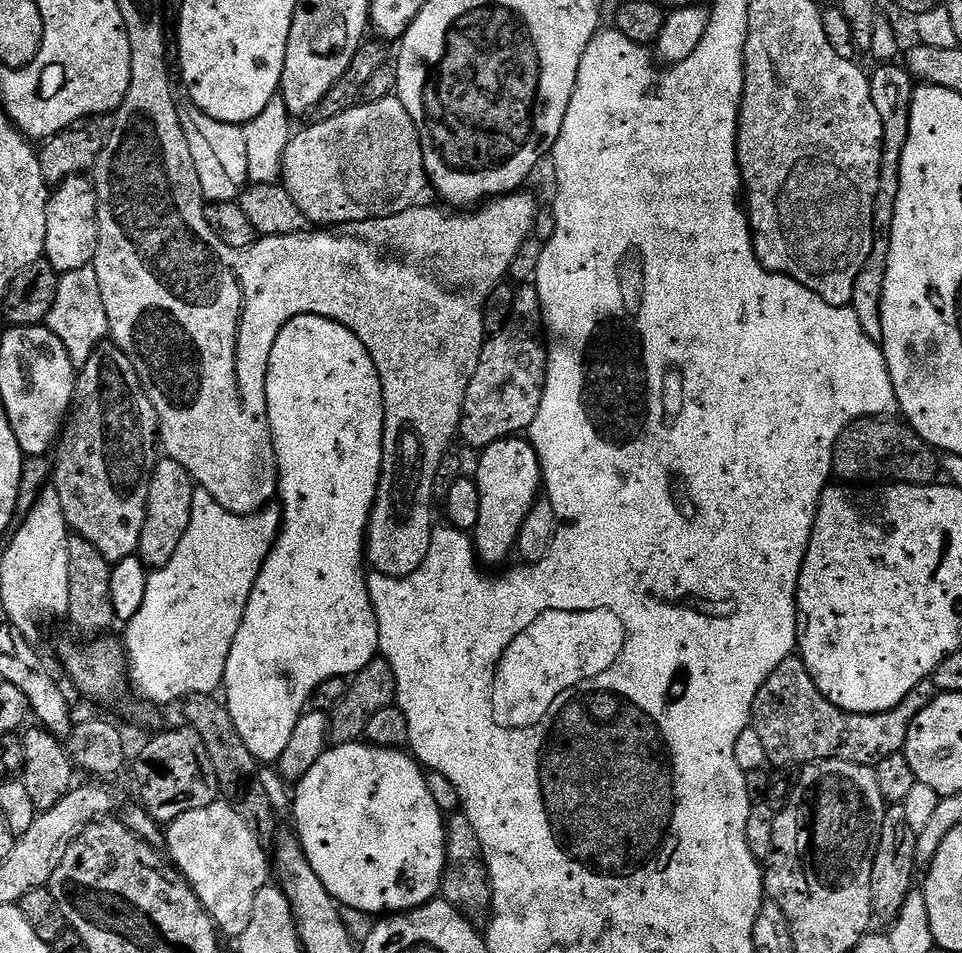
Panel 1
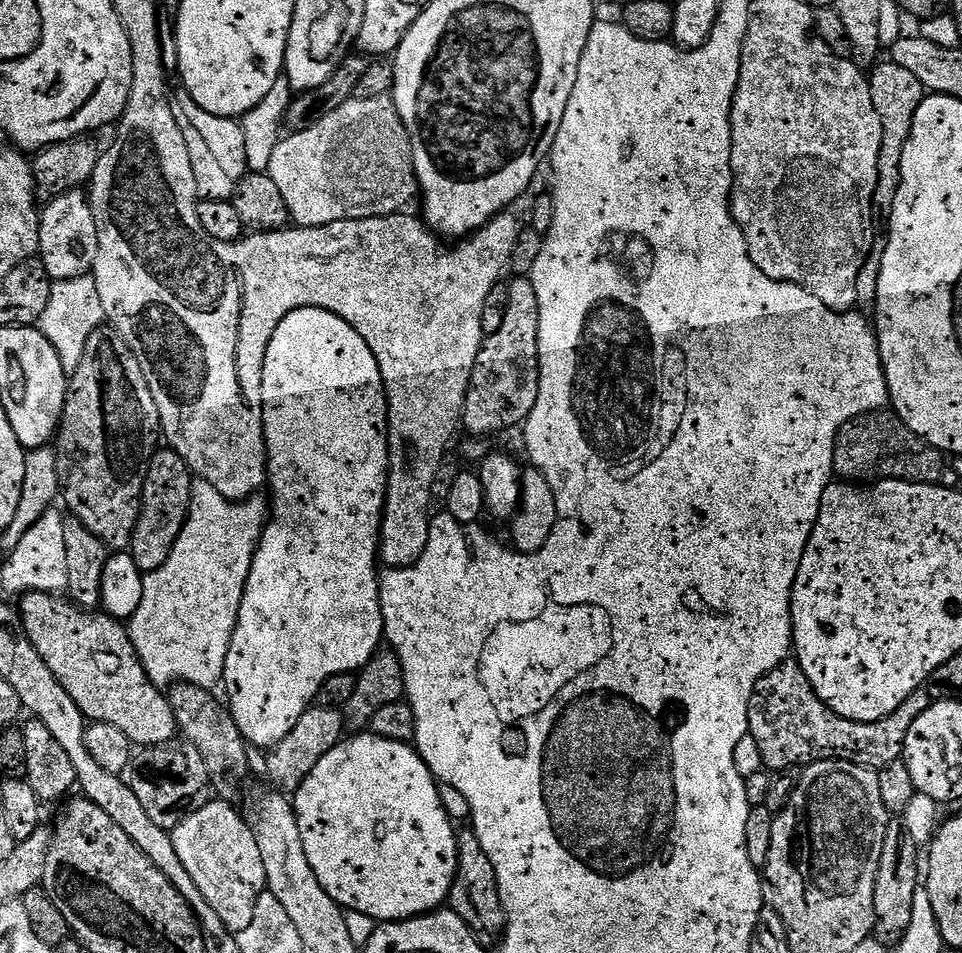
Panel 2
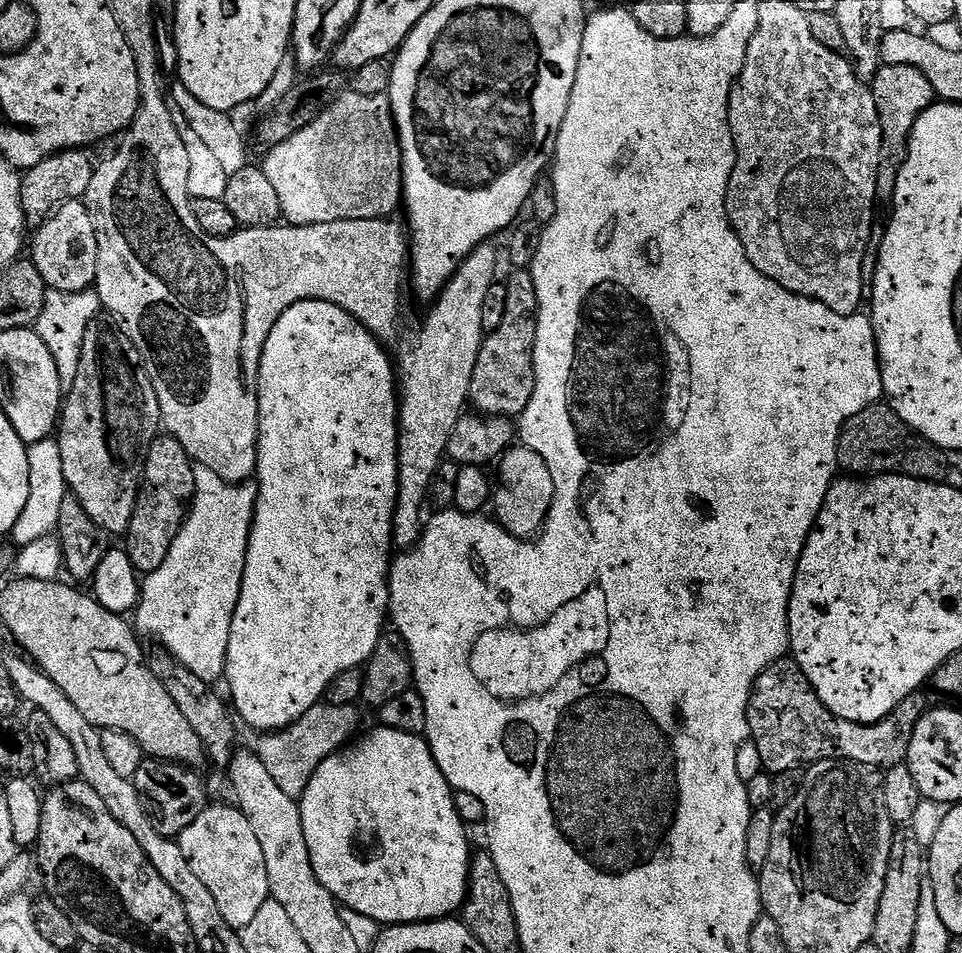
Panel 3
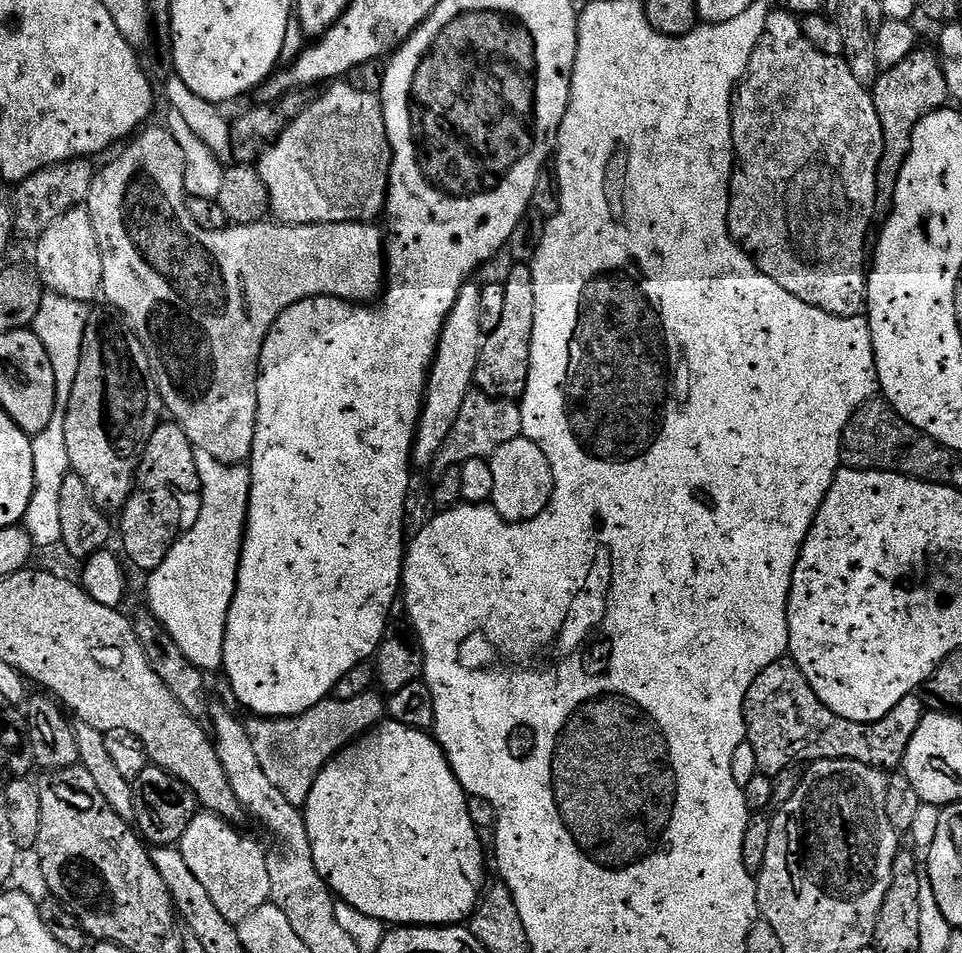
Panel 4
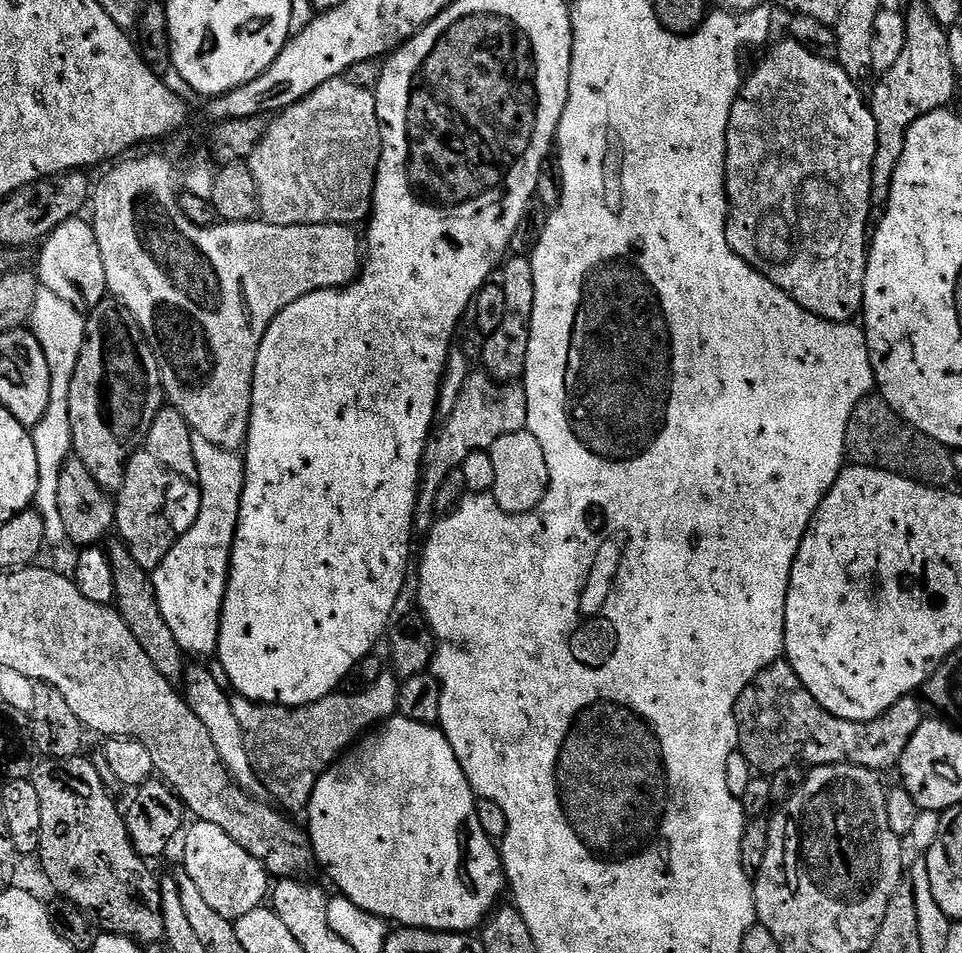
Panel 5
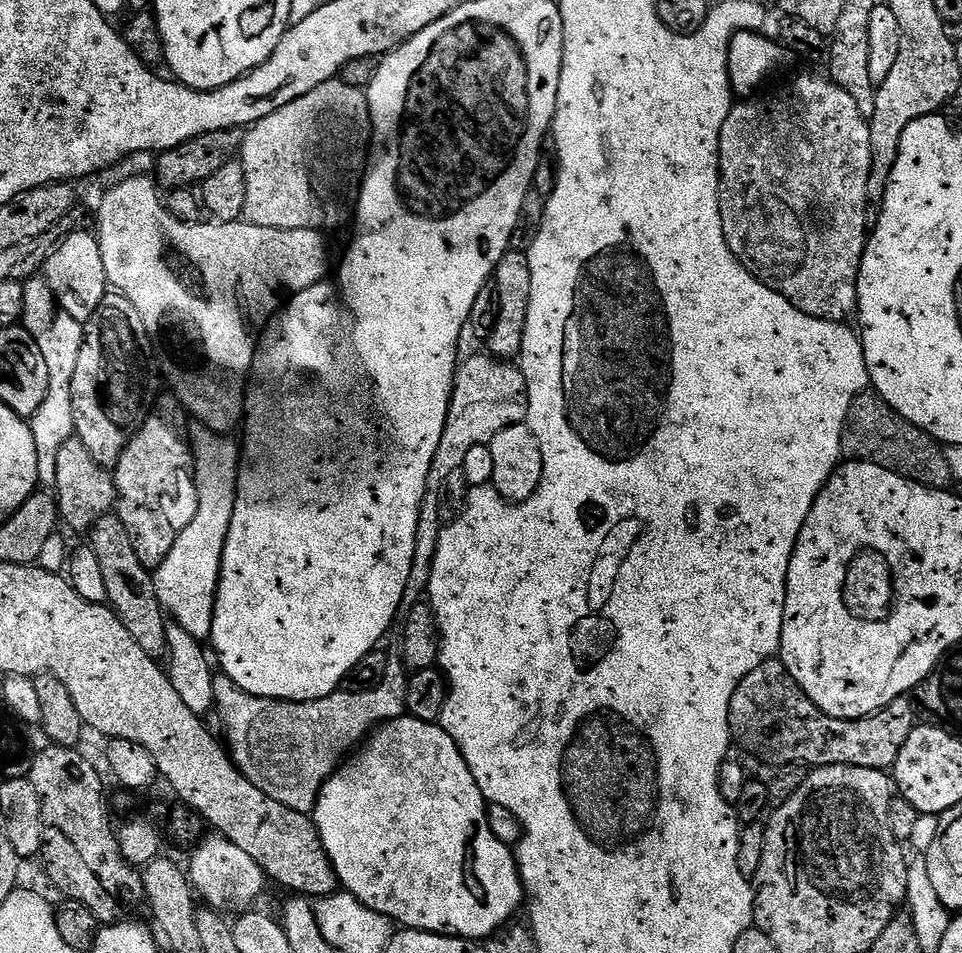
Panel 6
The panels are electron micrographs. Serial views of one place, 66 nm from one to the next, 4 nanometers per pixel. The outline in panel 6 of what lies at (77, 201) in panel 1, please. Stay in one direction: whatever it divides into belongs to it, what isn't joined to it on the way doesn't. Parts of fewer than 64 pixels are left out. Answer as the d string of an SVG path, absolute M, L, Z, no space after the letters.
M77 230L69 232L48 255L48 261L42 269L43 279L48 281L50 290L56 295L56 302L70 318L87 322L98 310L104 296L109 295L110 285L106 266L102 262L100 241L91 231Z

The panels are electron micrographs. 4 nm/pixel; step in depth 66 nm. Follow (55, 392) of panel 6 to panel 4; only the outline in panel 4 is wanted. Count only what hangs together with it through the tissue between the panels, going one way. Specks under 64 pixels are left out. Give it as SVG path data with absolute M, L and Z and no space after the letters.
M45 291L42 306L38 306L38 318L34 318L31 331L46 346L50 354L50 366L54 366L56 383L56 409L50 426L32 437L34 450L34 494L24 515L22 526L30 534L37 549L57 547L62 538L62 482L72 472L70 454L66 454L66 410L70 402L70 390L74 390L74 378L78 378L78 362L82 358L82 338L86 334L90 308L74 298L62 298L62 294Z

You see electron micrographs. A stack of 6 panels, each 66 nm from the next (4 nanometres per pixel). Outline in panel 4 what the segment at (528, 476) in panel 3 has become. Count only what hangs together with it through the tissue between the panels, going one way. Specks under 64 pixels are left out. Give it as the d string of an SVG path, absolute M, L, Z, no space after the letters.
M523 435L518 436L500 446L488 461L494 477L494 494L490 503L502 519L520 524L533 520L548 508L553 496L553 471L549 459L537 443Z

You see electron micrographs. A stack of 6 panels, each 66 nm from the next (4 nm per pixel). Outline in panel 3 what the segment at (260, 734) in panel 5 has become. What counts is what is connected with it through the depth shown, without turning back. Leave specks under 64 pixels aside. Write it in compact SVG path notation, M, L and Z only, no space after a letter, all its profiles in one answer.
M316 704L288 728L261 735L260 745L255 745L254 751L262 758L262 766L266 766L266 771L274 777L274 782L278 782L278 786L282 786L282 790L286 790L290 798L299 801L306 786L310 786L310 778L314 778L314 770L318 770L318 766L322 766L328 756L341 751L357 735L356 727L360 724L358 709L356 704Z

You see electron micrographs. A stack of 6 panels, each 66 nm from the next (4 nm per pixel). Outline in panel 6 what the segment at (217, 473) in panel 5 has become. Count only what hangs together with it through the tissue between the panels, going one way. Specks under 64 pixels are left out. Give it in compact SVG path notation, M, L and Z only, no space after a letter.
M199 422L191 425L198 510L194 510L190 526L178 534L178 542L174 542L170 554L166 554L166 562L162 562L162 566L154 572L156 596L161 608L175 623L201 642L207 641L212 635L222 554L226 546L226 534L230 534L230 518L234 518L234 502L238 494L242 448L232 438L231 435L214 432Z

